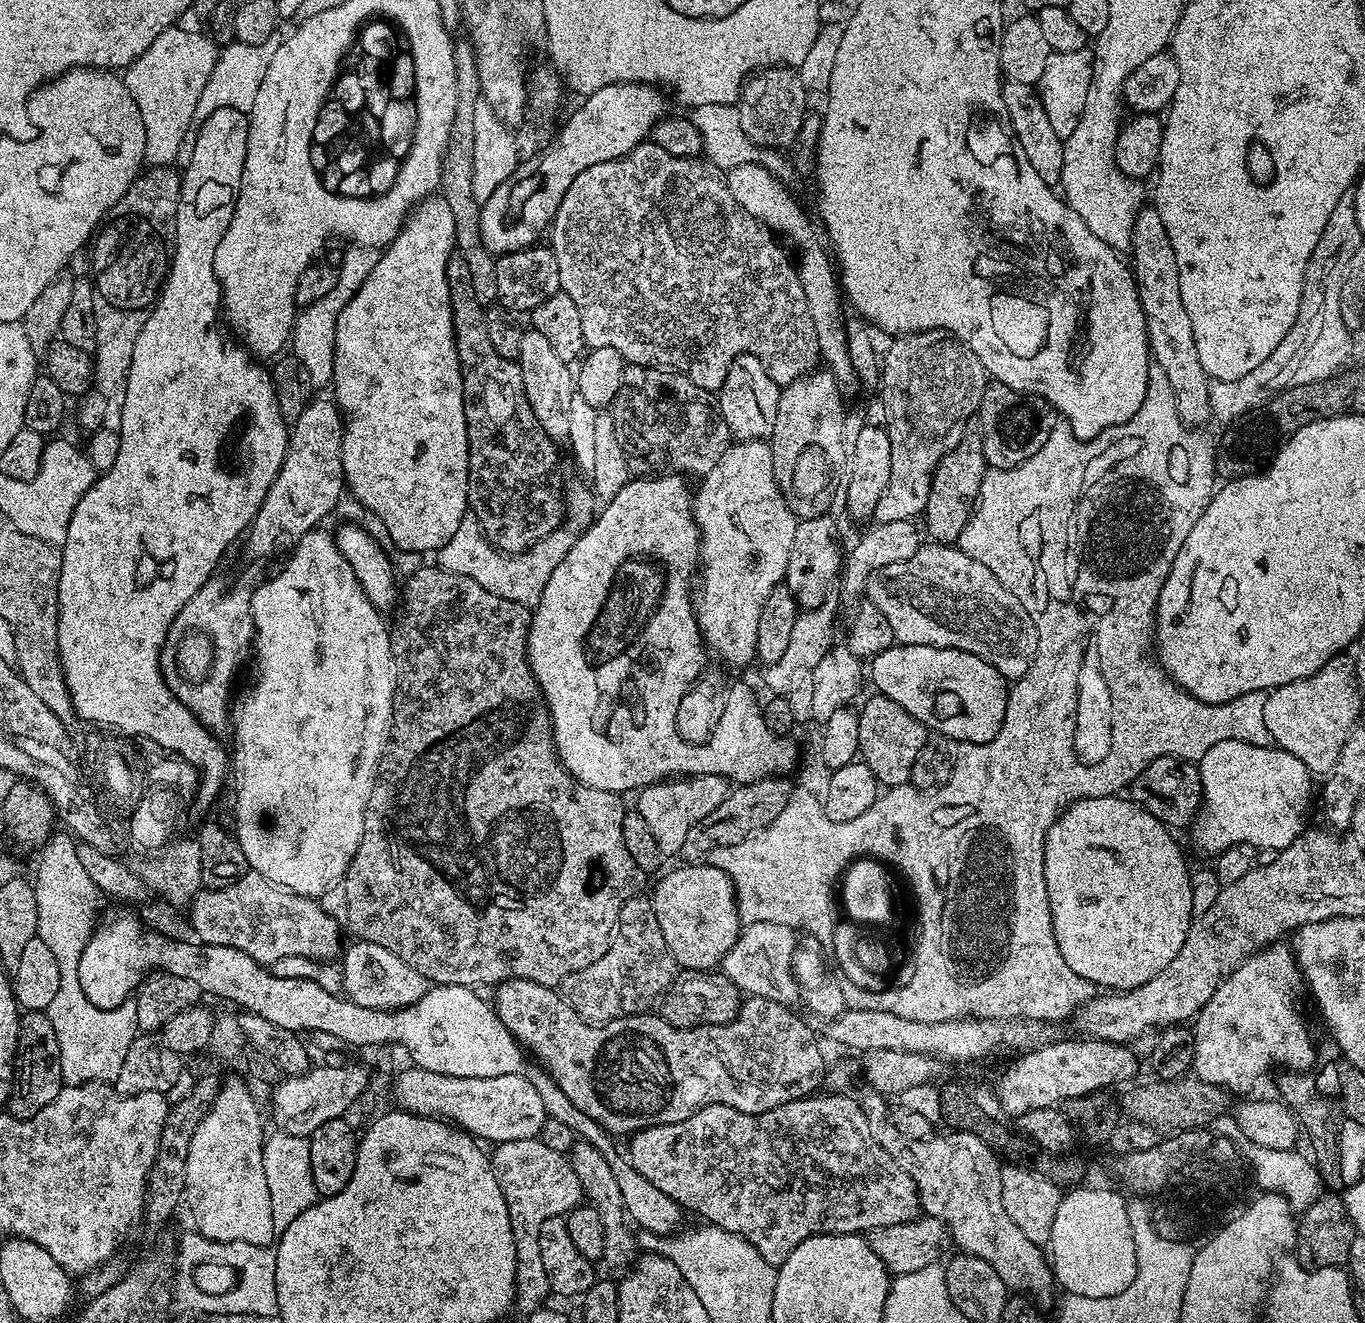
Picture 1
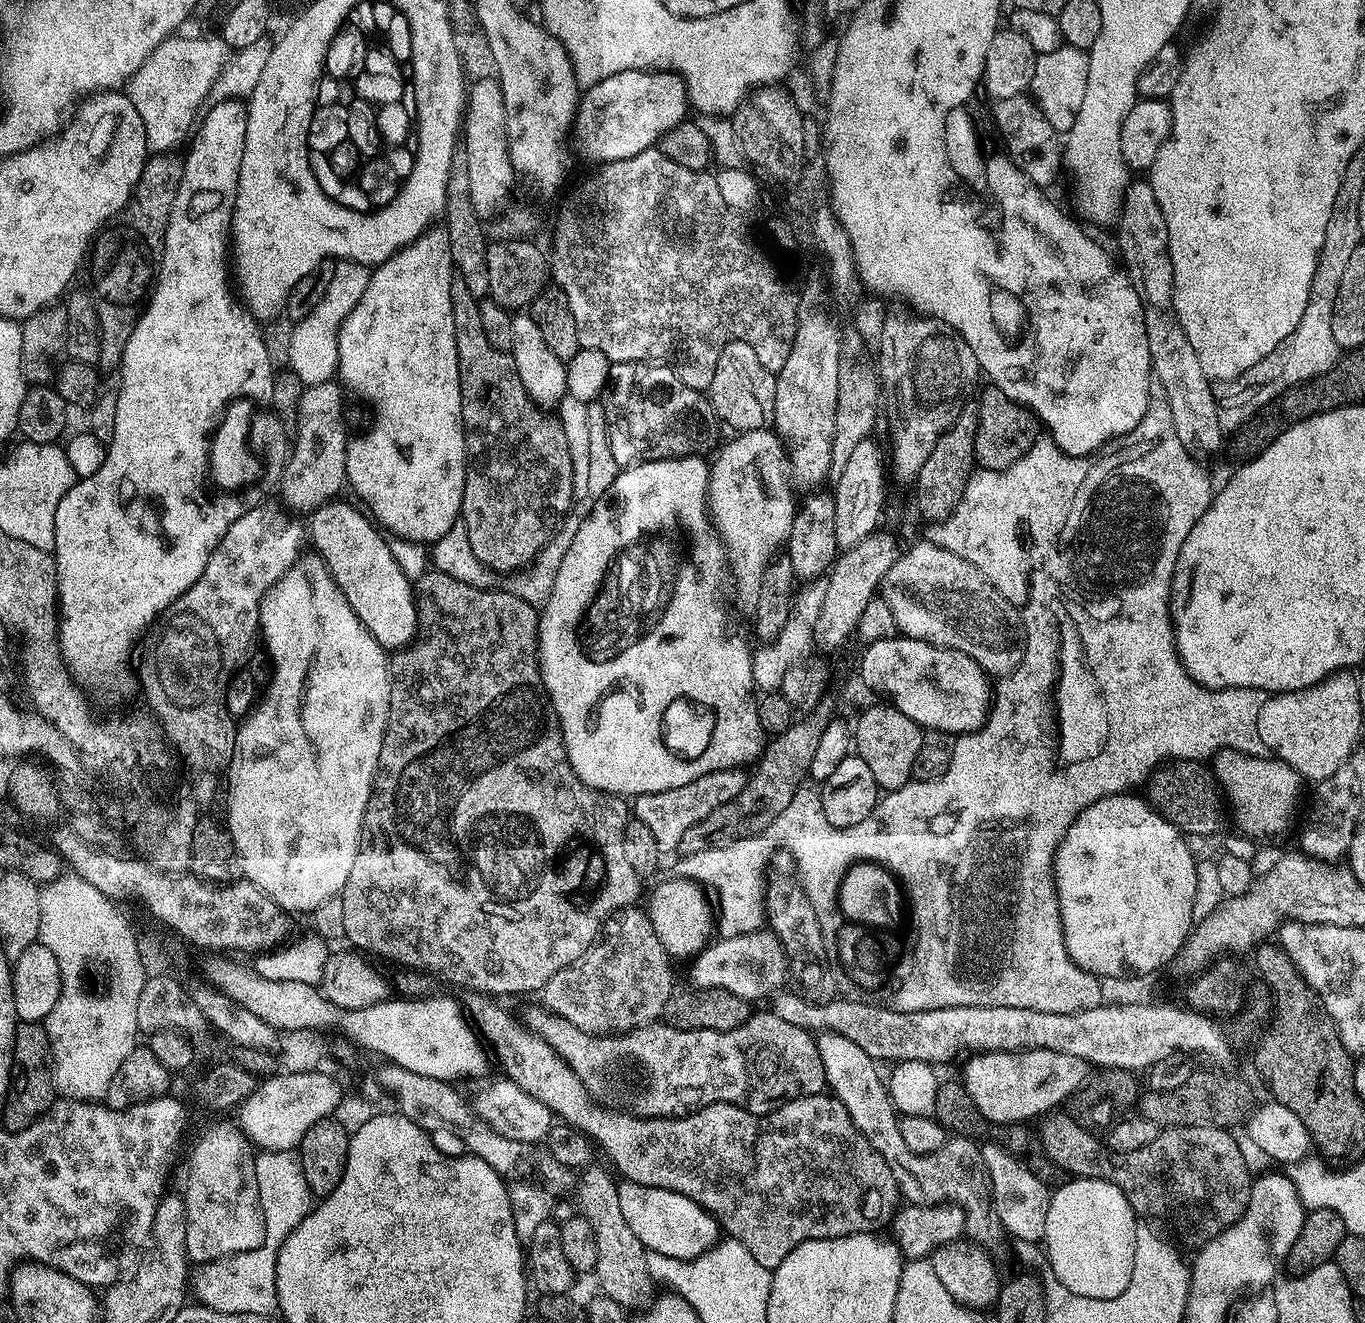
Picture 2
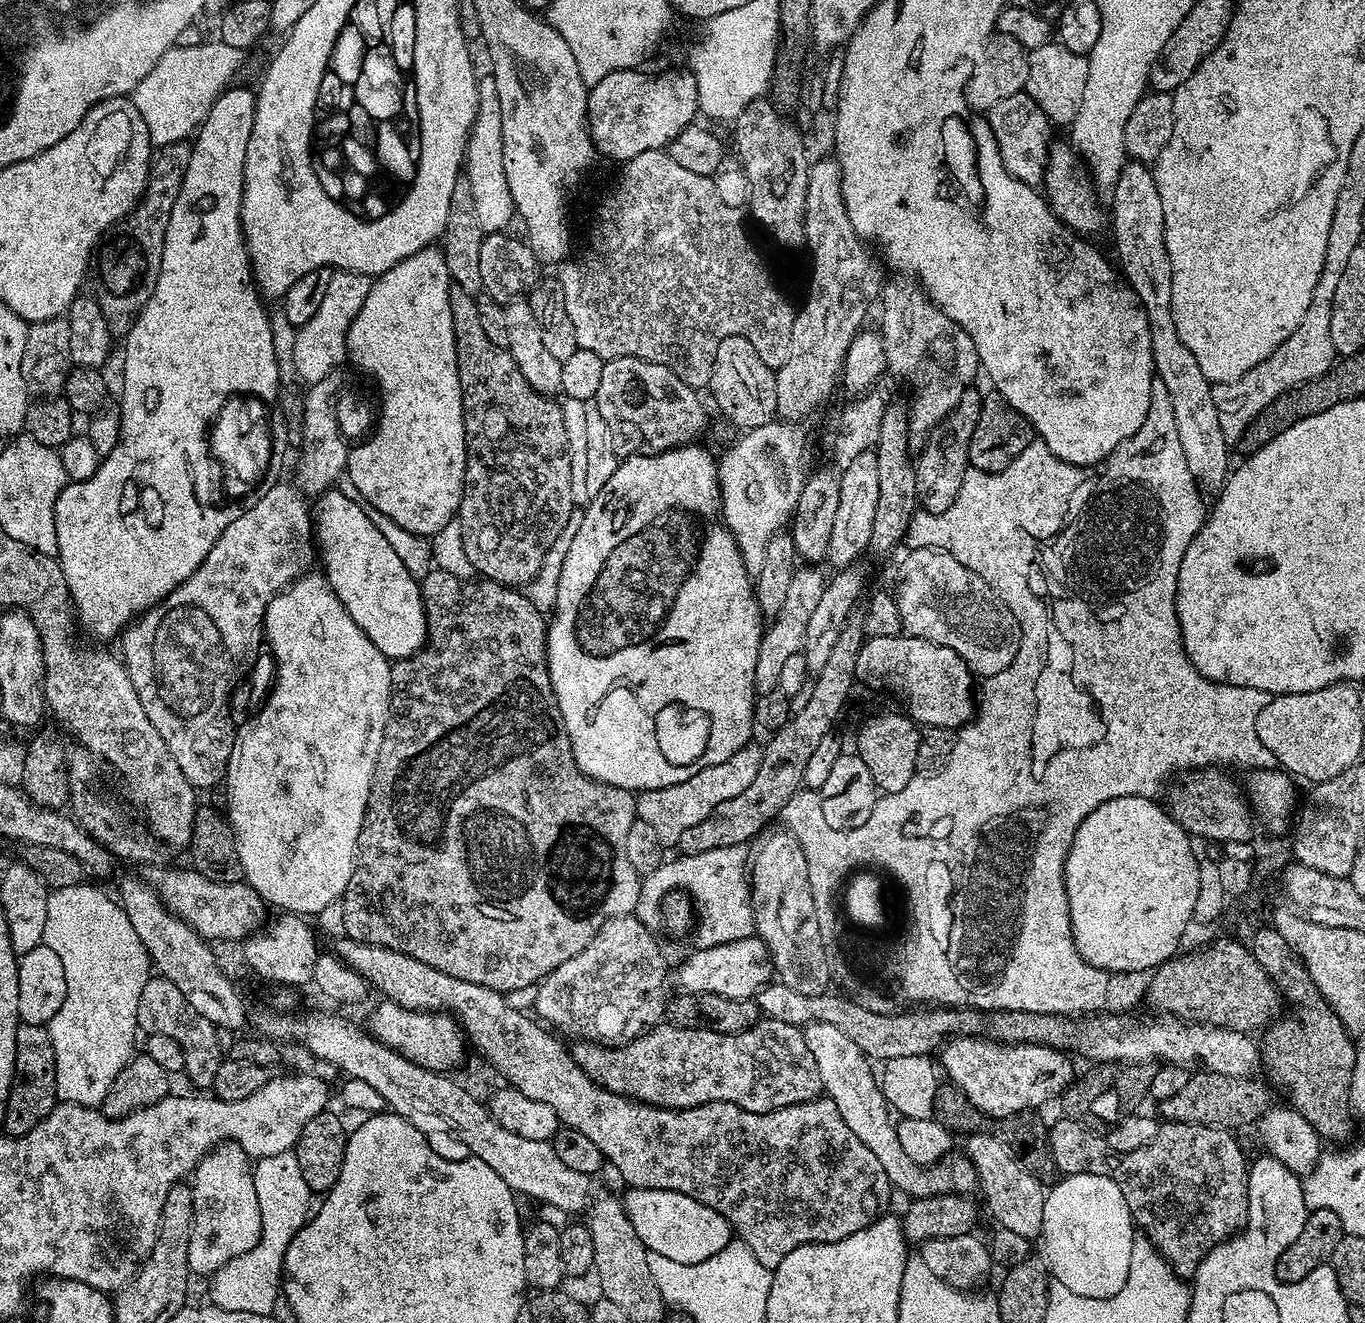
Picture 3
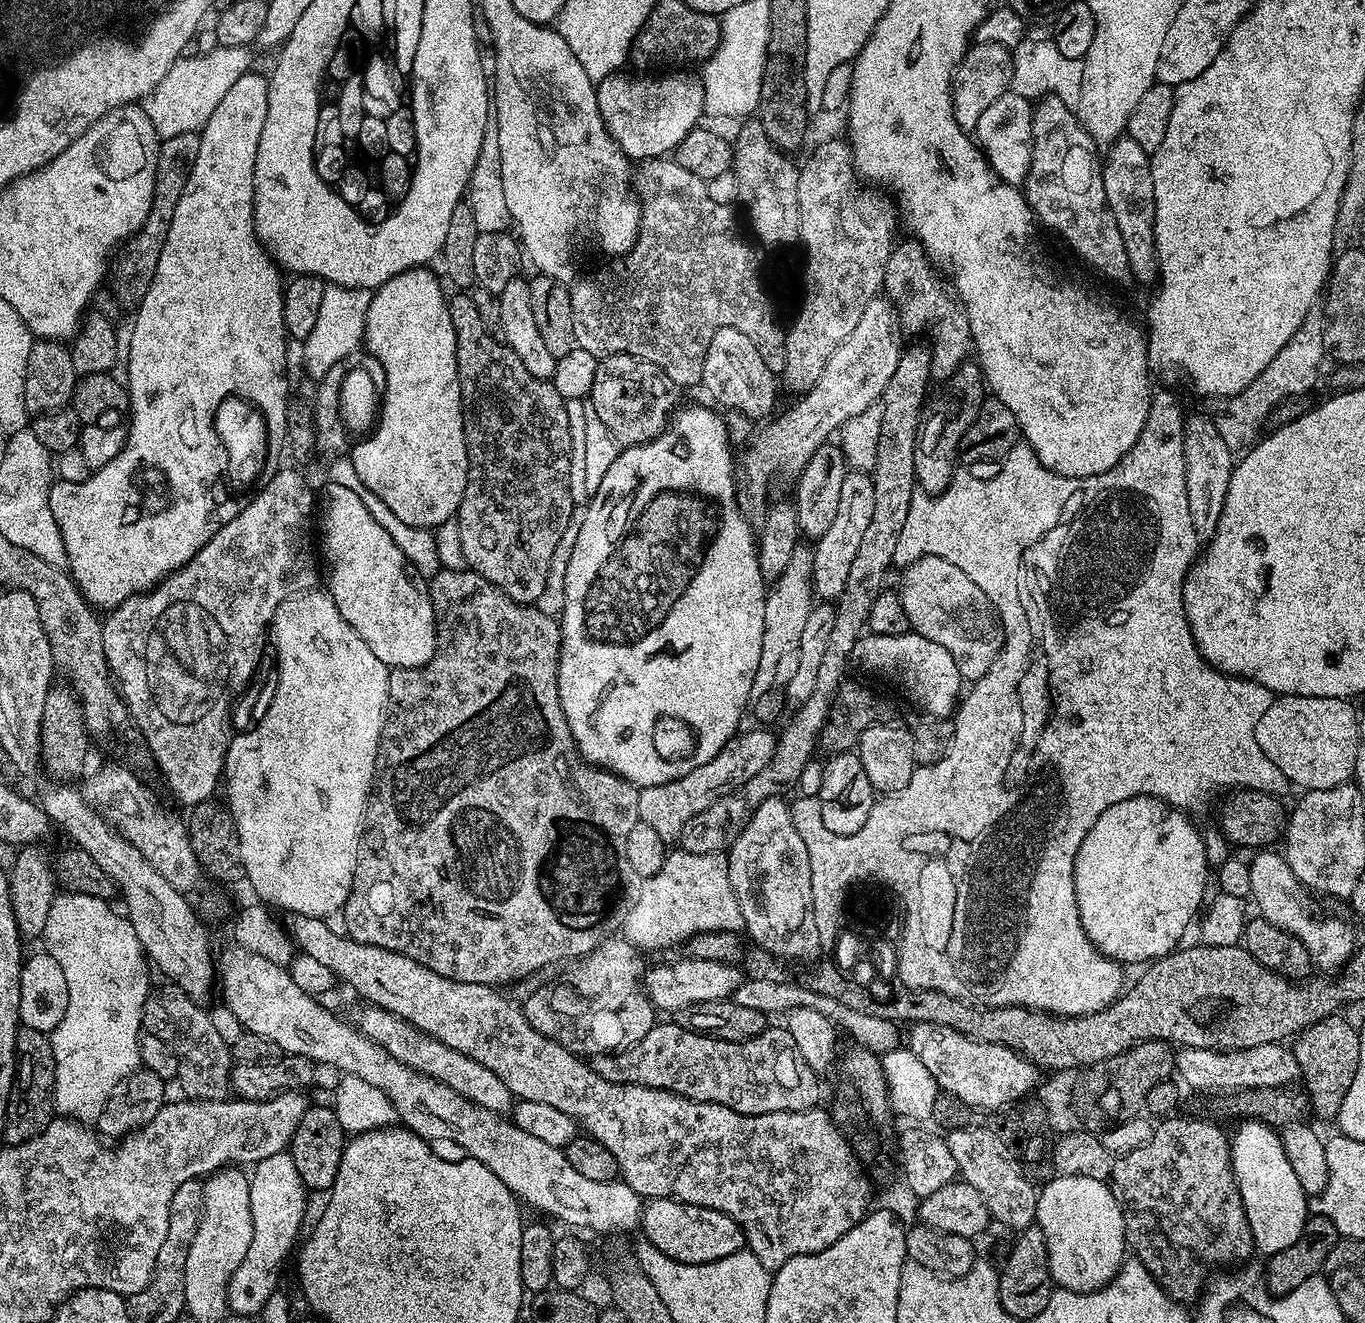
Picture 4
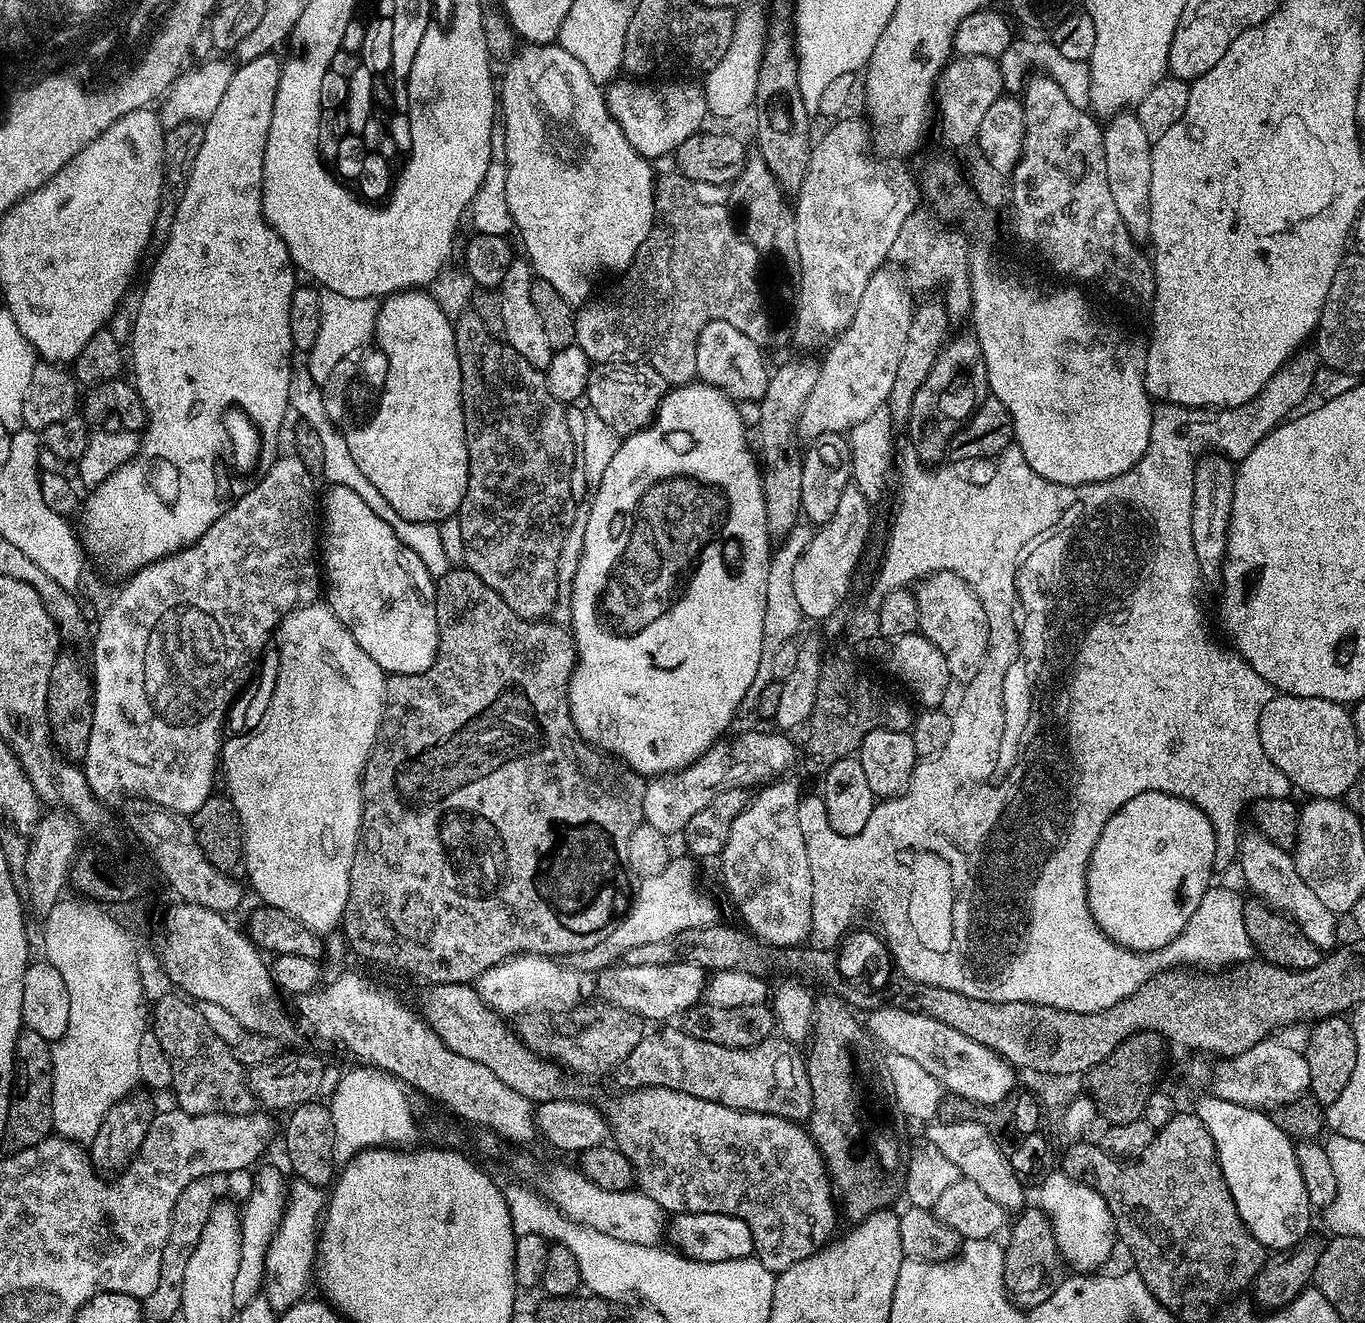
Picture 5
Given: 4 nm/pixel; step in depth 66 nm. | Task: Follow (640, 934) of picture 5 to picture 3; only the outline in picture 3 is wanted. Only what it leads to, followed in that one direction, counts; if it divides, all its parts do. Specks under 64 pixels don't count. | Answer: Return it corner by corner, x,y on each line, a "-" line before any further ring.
742,844
726,846
718,850
706,850
702,854
677,855
677,860
669,859
658,866
650,875
640,881
640,893
634,915
643,924
653,930
661,927
661,904
664,896
674,890
687,893
693,905
698,909
698,928
700,924
700,941
704,946
714,944
729,944
732,941
741,941
742,938
755,935
756,919
752,908
751,885
748,879
749,849

